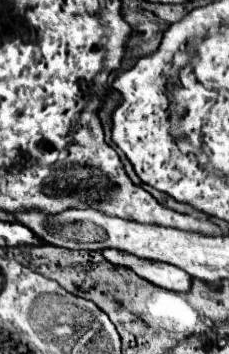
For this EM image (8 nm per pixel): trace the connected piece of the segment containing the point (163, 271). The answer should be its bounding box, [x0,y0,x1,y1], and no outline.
[102,248,192,292]

